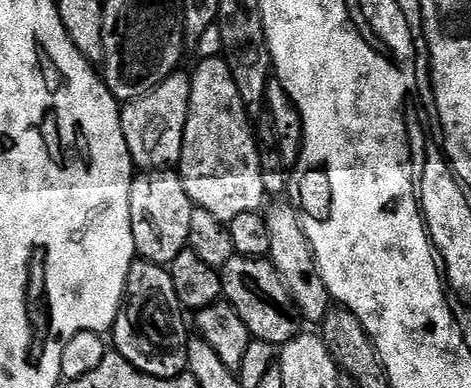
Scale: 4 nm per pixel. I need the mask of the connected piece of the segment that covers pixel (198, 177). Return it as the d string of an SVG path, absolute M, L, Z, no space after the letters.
M222 55L208 56L198 62L200 64L196 66L195 72L190 73L189 118L185 122L183 149L177 171L185 186L185 194L189 194L195 207L209 210L213 218L230 222L233 218L237 218L237 214L257 212L264 207L267 191L263 185L263 171L259 157L261 145L253 128L251 132L252 121L248 117L246 106L241 102L241 94L237 94L237 82L233 82L233 70L229 70Z

